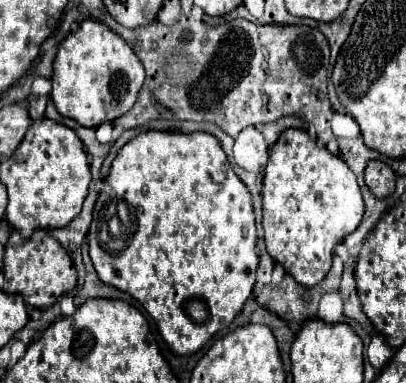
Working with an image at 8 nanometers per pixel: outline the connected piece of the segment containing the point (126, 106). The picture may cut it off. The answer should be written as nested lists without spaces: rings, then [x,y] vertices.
[[[85,19],[79,23],[79,29],[69,33],[65,41],[59,45],[59,51],[53,61],[53,89],[51,99],[57,107],[57,111],[63,117],[71,117],[79,121],[83,127],[97,127],[105,121],[113,121],[121,115],[125,115],[137,101],[139,89],[145,81],[145,69],[135,51],[125,43],[123,37],[119,37],[111,27],[107,27],[101,21]]]

